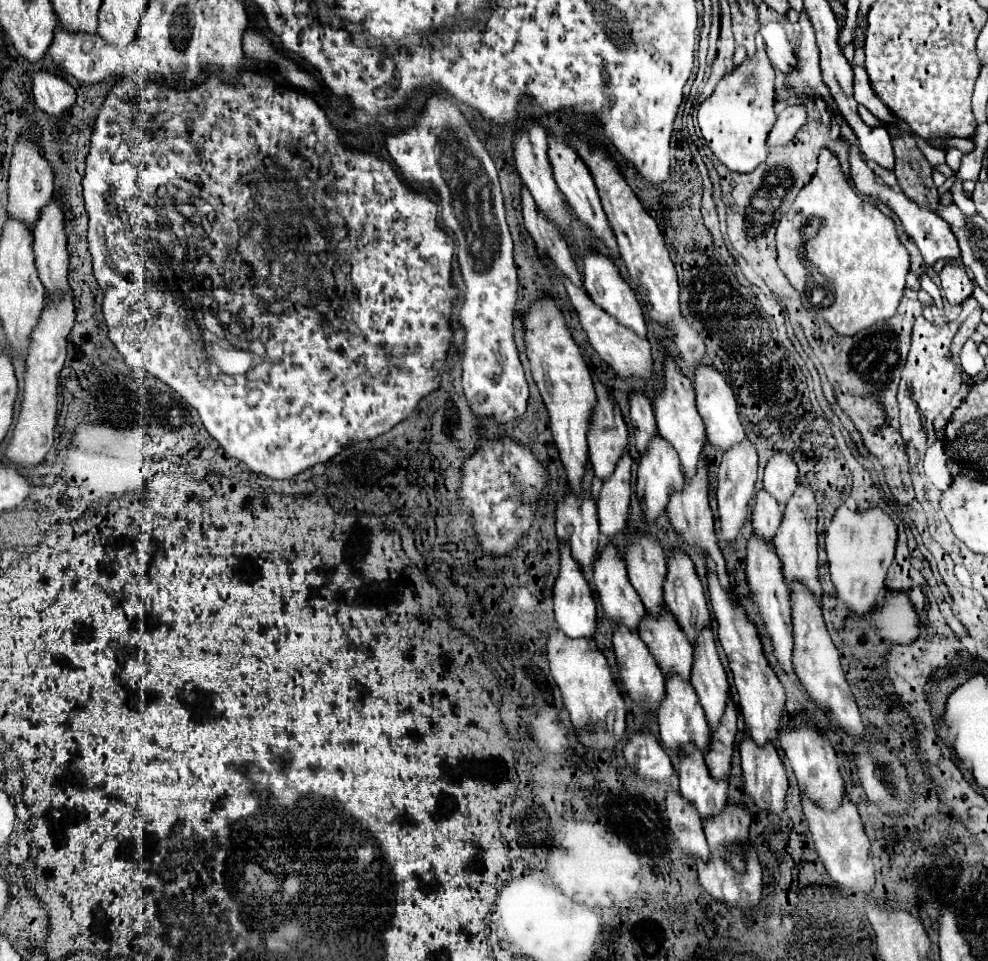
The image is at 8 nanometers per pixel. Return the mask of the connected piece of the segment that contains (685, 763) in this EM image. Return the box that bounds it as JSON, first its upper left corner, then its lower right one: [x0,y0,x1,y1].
[680,745,728,823]

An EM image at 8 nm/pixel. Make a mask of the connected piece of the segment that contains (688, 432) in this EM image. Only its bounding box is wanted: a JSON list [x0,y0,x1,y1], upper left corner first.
[654,357,706,481]

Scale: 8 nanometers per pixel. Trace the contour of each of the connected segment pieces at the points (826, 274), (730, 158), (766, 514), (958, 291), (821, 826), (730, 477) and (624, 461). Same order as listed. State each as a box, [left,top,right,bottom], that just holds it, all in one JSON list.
[[776,149,910,335],[698,41,776,173],[752,489,782,543],[940,265,972,305],[802,797,876,895],[718,439,758,543],[598,455,630,537]]

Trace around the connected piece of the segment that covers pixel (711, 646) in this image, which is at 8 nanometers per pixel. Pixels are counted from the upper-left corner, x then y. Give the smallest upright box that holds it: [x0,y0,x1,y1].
[690,629,730,731]

